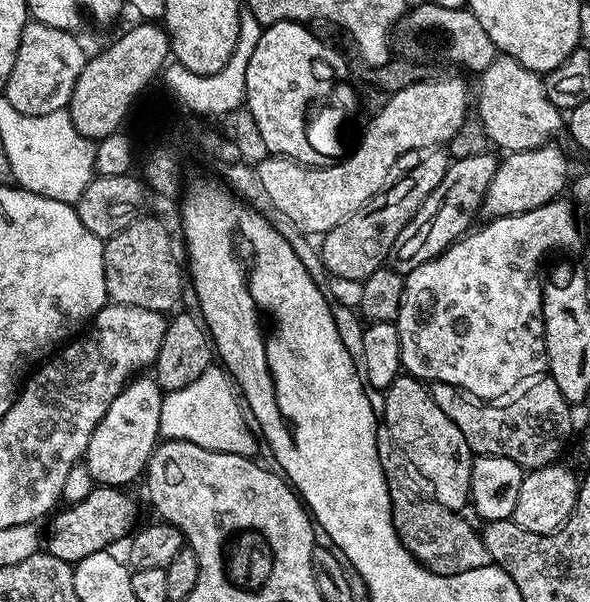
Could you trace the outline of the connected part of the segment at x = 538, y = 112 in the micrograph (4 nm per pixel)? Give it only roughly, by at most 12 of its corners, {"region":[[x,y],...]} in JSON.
{"region":[[505,54],[477,77],[476,118],[503,153],[563,131],[542,76]]}

